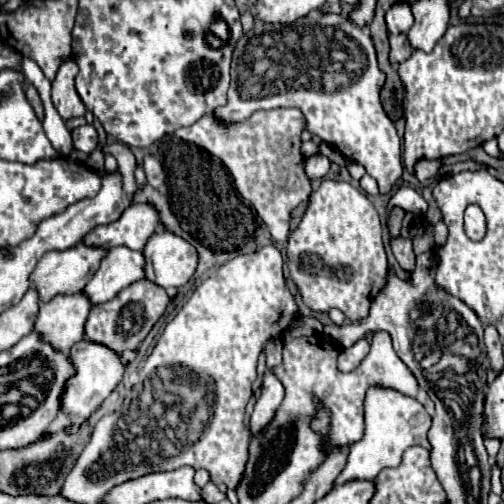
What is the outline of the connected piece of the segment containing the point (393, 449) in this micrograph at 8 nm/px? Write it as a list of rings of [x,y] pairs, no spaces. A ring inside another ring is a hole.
[[[370,388],[366,396],[366,432],[364,438],[350,446],[348,462],[344,470],[334,480],[334,486],[346,484],[350,480],[374,480],[382,468],[394,468],[400,464],[400,458],[406,448],[422,446],[430,450],[428,430],[432,418],[426,408],[408,396],[400,396],[400,392],[392,392],[386,388]]]

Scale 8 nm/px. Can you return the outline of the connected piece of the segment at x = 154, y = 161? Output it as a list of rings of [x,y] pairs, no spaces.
[[[148,154],[148,156],[144,156],[142,166],[144,166],[144,172],[146,172],[148,184],[154,186],[154,188],[160,188],[164,184],[164,180],[166,180],[166,174],[164,174],[164,168],[162,168],[160,160]]]

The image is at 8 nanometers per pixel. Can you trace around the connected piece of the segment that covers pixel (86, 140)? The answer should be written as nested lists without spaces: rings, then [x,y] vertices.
[[[84,124],[84,126],[76,128],[76,130],[72,130],[72,142],[74,142],[76,150],[88,154],[98,146],[98,132],[96,132],[94,126]]]

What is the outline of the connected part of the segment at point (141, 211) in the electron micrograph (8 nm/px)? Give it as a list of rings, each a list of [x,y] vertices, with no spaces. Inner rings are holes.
[[[132,204],[124,210],[120,220],[106,226],[96,226],[88,232],[88,236],[84,236],[84,244],[104,250],[114,246],[140,250],[158,226],[160,220],[150,204]]]

